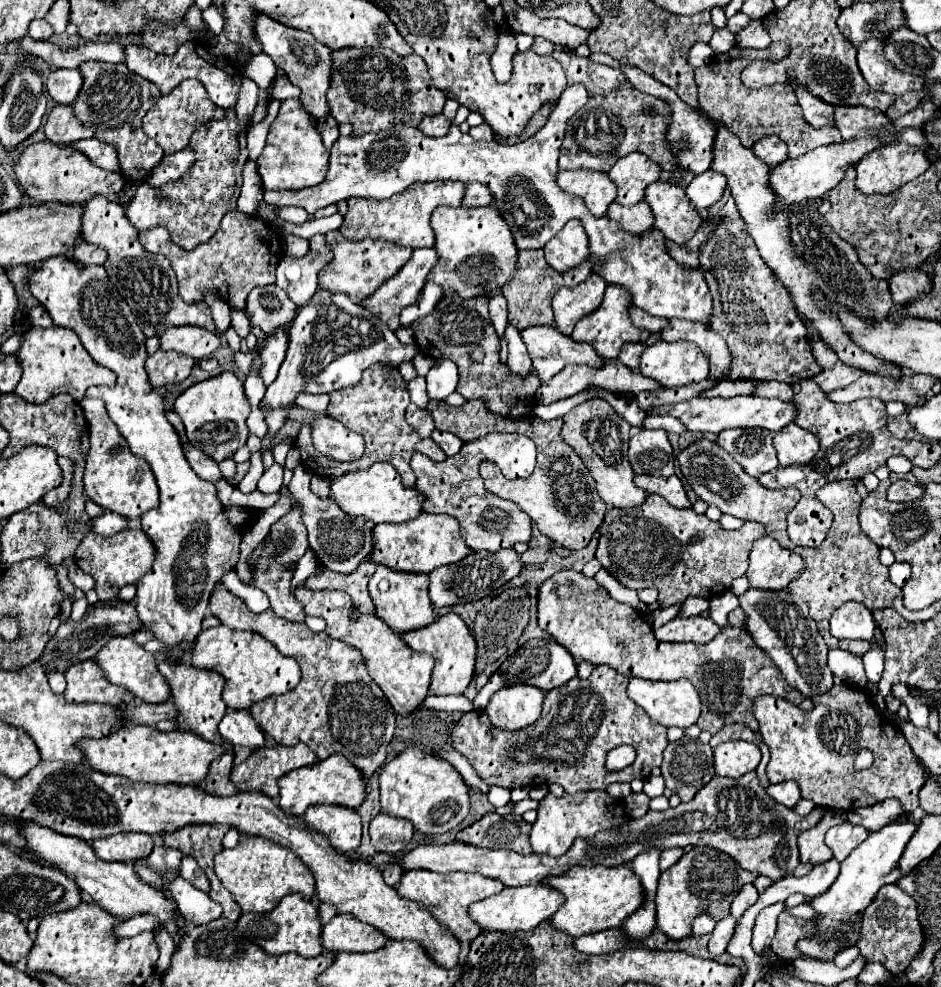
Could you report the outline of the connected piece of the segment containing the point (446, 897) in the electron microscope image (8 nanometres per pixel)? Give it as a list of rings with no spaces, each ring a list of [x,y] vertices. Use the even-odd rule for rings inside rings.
[[[405,872],[397,886],[397,892],[401,896],[423,904],[433,914],[433,918],[459,940],[473,940],[481,932],[481,928],[477,928],[477,924],[469,920],[467,906],[471,902],[493,896],[501,890],[503,890],[503,884],[499,880],[489,880],[477,872],[449,872],[445,876],[433,874],[433,872]]]

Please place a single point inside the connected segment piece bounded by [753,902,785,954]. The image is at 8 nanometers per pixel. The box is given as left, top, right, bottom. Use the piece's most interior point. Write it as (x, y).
(764, 930)

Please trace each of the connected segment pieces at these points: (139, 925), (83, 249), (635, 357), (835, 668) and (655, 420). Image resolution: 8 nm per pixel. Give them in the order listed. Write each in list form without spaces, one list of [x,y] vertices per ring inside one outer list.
[[[135,916],[135,918],[129,918],[125,922],[119,922],[115,926],[115,934],[117,936],[135,936],[143,930],[155,930],[159,926],[159,920],[155,916]]]
[[[81,242],[79,246],[73,248],[73,260],[77,264],[83,264],[83,266],[103,266],[107,256],[105,256],[103,248],[99,248],[95,244]]]
[[[639,342],[623,344],[623,348],[621,348],[621,352],[619,352],[617,358],[619,358],[619,362],[625,364],[627,368],[637,370],[637,366],[639,366],[639,356],[641,356],[643,348],[645,348],[645,344],[639,344]]]
[[[829,650],[829,660],[827,660],[831,672],[835,678],[841,678],[857,688],[863,688],[867,684],[867,676],[863,670],[863,662],[857,654],[851,654],[847,650]]]
[[[651,416],[645,420],[643,428],[663,428],[667,432],[675,432],[675,434],[683,434],[687,432],[687,428],[681,426],[681,422],[673,416]]]

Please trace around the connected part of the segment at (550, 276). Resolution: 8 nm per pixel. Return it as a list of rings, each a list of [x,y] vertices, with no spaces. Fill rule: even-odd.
[[[521,250],[517,258],[517,266],[513,272],[513,278],[501,288],[505,300],[507,300],[507,314],[509,322],[521,332],[531,326],[551,326],[553,324],[553,310],[551,310],[551,298],[561,286],[577,286],[585,278],[589,278],[595,272],[593,268],[593,256],[583,260],[579,266],[571,268],[571,272],[557,272],[553,270],[545,258],[543,250]]]

